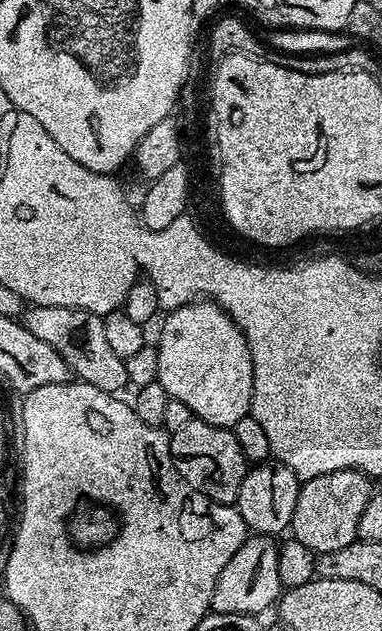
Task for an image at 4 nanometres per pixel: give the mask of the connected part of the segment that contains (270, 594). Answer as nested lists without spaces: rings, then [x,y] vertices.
[[[260,534],[246,535],[243,546],[235,550],[231,562],[223,566],[223,574],[219,574],[219,582],[215,582],[215,594],[211,605],[212,611],[219,614],[262,614],[278,603],[283,591],[279,578],[279,544],[272,536]]]

